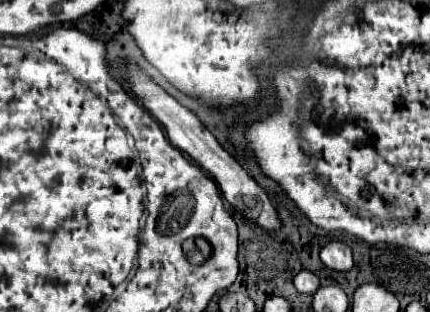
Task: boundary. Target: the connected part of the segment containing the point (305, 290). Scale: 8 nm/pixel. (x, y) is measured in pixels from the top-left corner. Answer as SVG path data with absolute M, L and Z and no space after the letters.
M300 270L296 276L294 276L294 286L298 292L302 294L314 294L318 288L320 288L320 280L316 274L312 274L310 270Z

